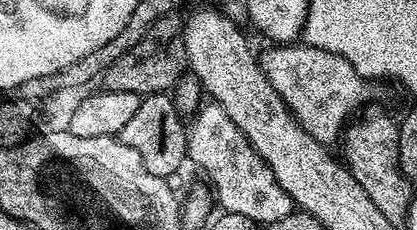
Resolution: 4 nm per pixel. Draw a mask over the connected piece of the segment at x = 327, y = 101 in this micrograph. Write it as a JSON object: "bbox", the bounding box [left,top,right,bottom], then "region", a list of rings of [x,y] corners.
{"bbox":[260,43,371,146],"region":[[[278,43],[270,48],[274,49],[268,50],[260,57],[264,75],[272,83],[272,87],[279,92],[280,99],[284,99],[284,103],[292,111],[294,118],[304,127],[304,131],[308,131],[308,135],[312,135],[323,145],[333,146],[333,141],[337,137],[339,140],[343,136],[351,118],[371,100],[369,98],[371,82],[367,78],[361,77],[352,67],[352,63],[348,63],[348,59],[344,59],[324,47],[319,47],[317,44]]]}

